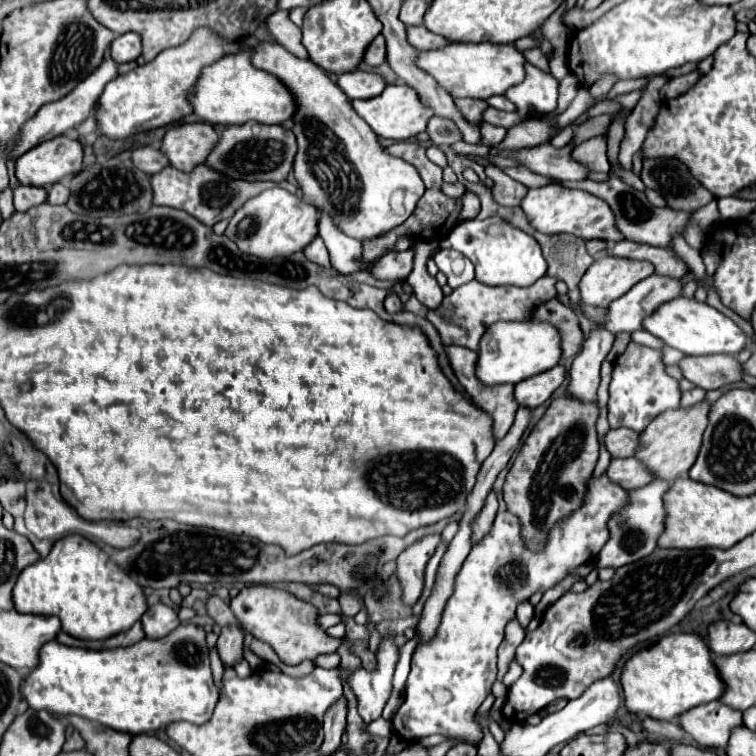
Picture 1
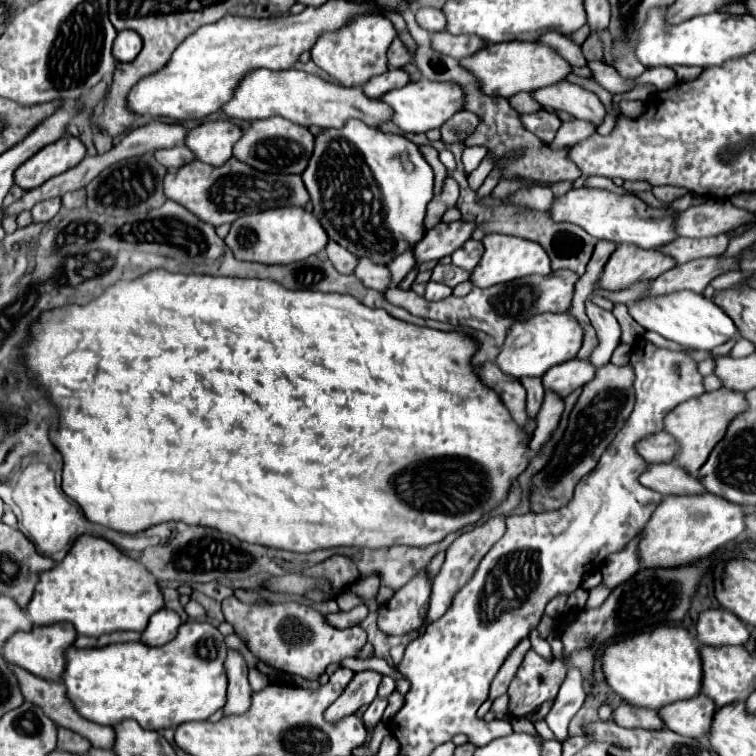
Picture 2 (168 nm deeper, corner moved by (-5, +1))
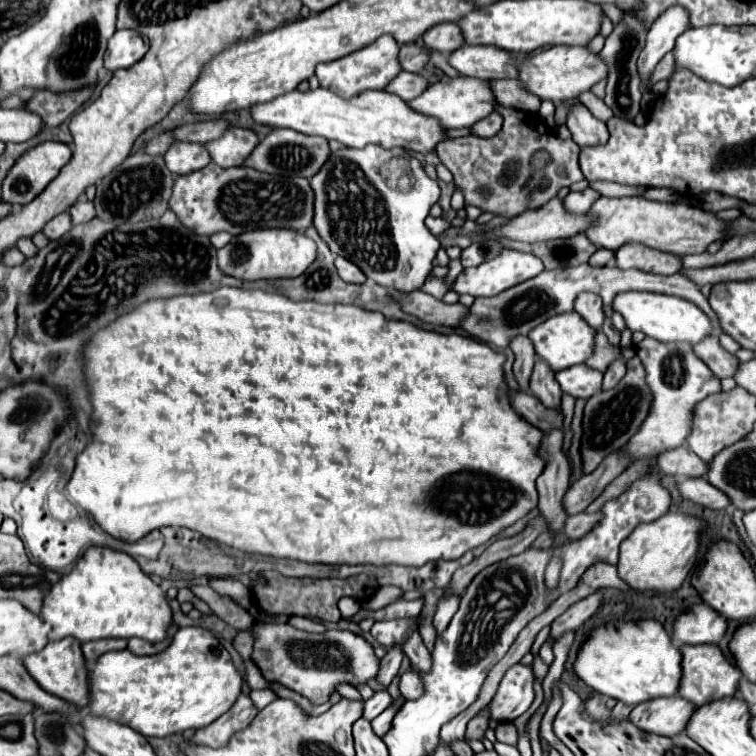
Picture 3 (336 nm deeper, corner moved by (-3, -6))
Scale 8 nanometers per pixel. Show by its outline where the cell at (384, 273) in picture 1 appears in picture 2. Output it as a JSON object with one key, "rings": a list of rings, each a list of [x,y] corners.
{"rings":[[[457,220],[451,224],[437,224],[435,228],[425,232],[425,238],[413,248],[413,256],[419,262],[427,262],[427,260],[439,260],[451,252],[455,252],[455,248],[459,248],[463,242],[467,242],[471,238],[471,234],[477,230],[477,222],[469,222],[469,220]]]}

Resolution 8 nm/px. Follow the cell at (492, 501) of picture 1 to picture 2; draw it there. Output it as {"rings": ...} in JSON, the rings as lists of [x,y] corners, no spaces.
{"rings":[[[495,516],[489,522],[485,522],[483,526],[473,528],[471,532],[461,534],[451,548],[447,550],[445,556],[445,564],[441,566],[441,572],[433,578],[433,590],[431,590],[431,606],[429,606],[429,614],[427,614],[427,622],[435,622],[439,620],[447,608],[451,606],[451,600],[455,598],[455,592],[459,592],[459,588],[463,588],[463,584],[467,584],[471,580],[471,576],[475,574],[481,558],[491,550],[491,546],[505,534],[505,518],[503,516]]]}

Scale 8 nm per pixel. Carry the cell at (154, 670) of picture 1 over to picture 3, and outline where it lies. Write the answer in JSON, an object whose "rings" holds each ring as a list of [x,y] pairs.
{"rings":[[[203,627],[179,629],[173,643],[157,655],[139,657],[127,649],[109,651],[89,665],[87,681],[89,715],[129,725],[145,737],[207,727],[235,703],[243,685],[227,649]]]}

